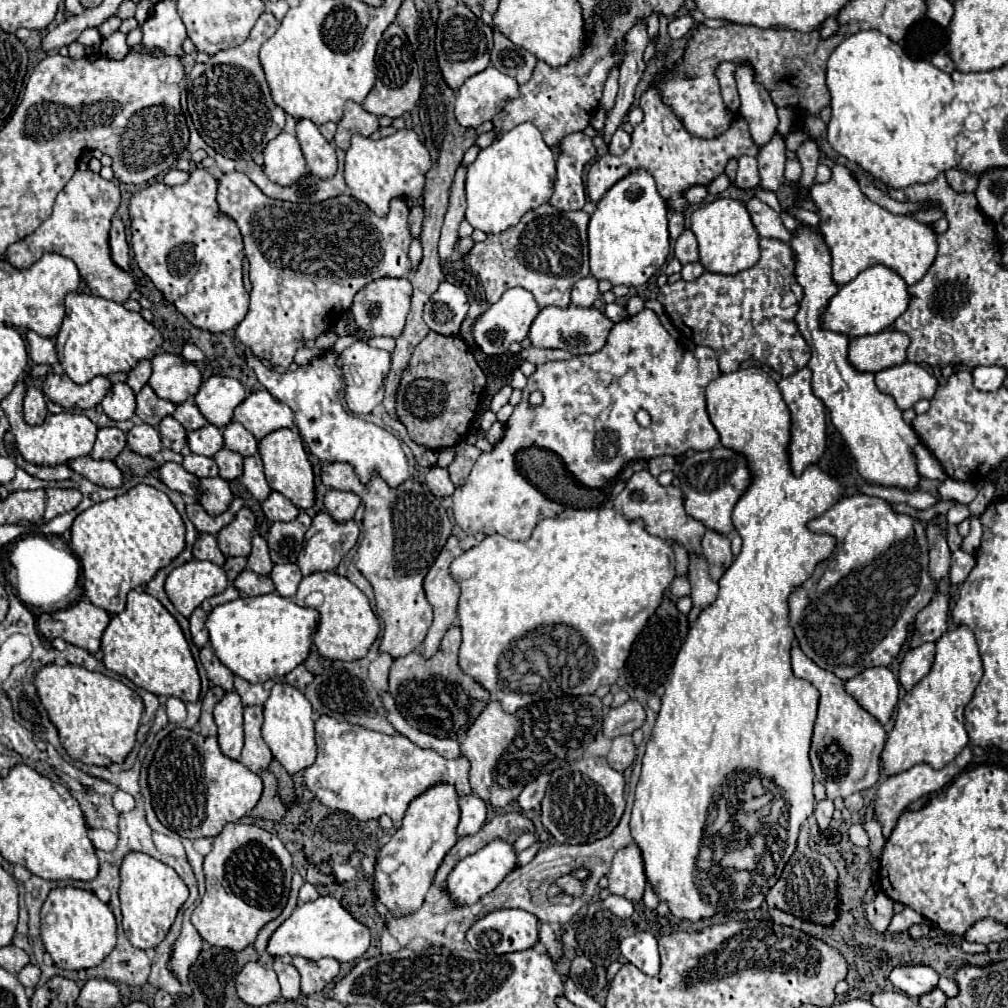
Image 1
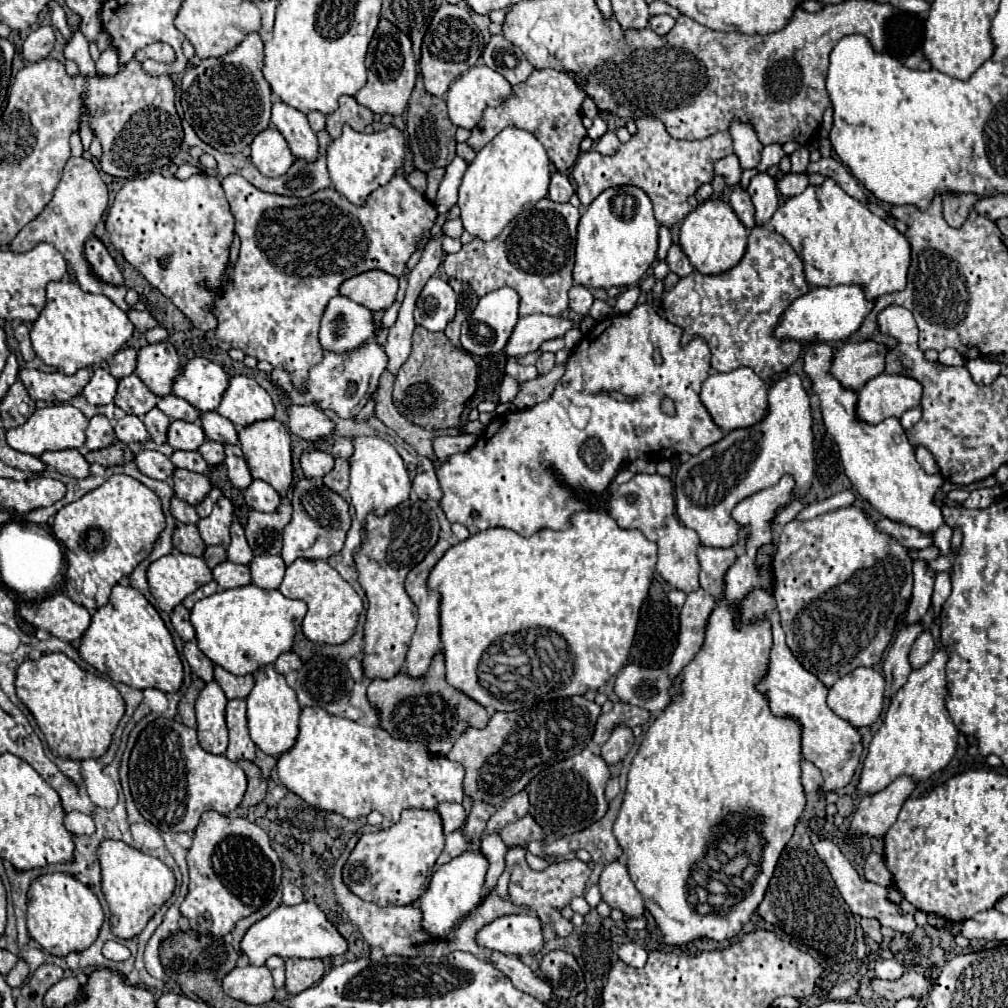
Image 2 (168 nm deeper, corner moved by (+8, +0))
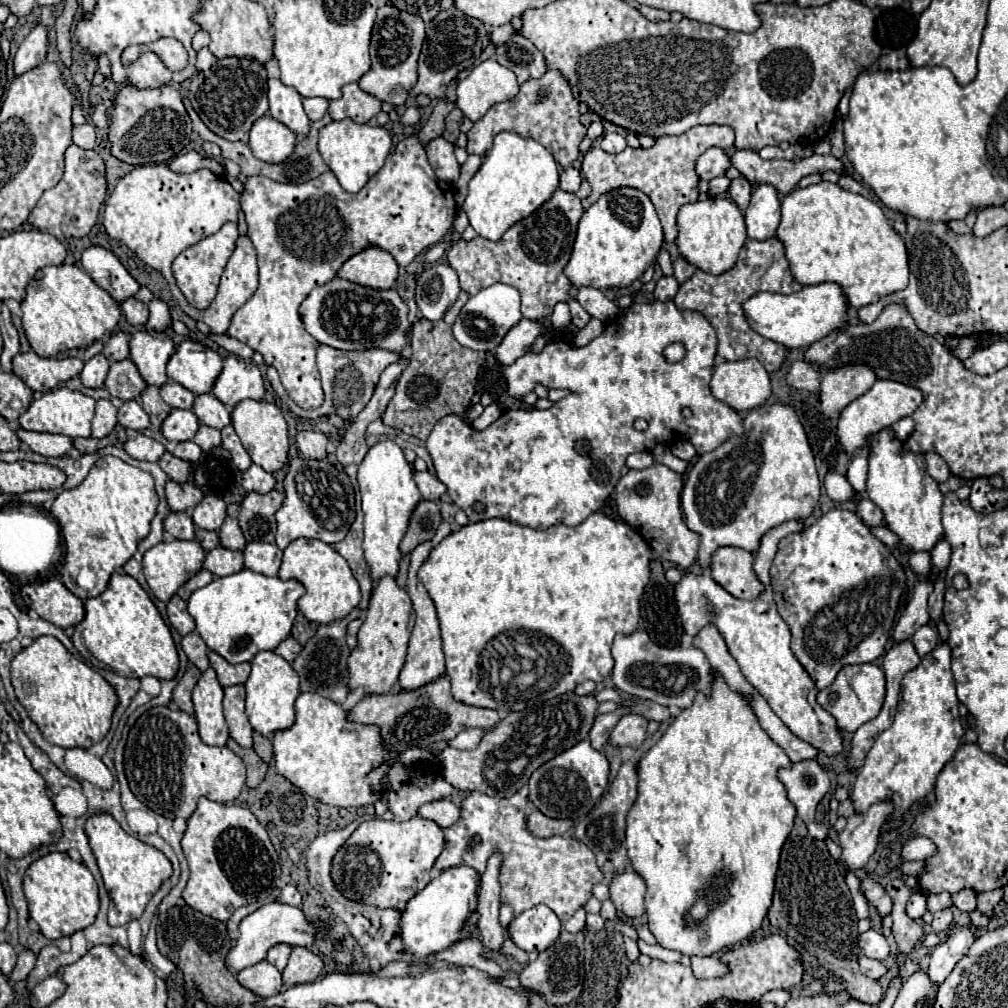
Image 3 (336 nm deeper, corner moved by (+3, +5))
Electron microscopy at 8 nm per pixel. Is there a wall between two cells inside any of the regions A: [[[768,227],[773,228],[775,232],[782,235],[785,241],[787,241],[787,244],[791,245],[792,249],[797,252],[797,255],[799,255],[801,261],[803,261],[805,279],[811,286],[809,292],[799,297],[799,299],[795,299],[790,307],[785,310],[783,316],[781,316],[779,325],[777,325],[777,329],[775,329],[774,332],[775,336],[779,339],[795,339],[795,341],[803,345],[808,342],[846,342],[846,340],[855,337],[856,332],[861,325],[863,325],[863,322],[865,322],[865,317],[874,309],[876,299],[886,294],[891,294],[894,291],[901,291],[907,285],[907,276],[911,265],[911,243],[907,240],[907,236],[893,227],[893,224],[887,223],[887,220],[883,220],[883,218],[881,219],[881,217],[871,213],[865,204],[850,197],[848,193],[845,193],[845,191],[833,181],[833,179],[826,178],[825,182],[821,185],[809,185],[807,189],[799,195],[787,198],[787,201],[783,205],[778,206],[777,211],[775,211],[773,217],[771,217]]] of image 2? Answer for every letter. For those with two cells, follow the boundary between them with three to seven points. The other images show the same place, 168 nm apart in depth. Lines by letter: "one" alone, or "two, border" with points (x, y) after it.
A: two, border (811, 287), (854, 282), (863, 287), (868, 298), (875, 299)

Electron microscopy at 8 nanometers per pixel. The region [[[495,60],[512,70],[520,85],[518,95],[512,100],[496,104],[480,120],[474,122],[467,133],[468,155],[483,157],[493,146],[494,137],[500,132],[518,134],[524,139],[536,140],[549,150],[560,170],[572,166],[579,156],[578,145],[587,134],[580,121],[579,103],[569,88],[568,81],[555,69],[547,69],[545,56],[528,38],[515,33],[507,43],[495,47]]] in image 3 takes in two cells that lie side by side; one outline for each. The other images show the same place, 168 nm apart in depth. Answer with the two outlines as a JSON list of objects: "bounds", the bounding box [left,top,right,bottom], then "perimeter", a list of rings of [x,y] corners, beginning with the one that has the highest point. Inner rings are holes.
[{"bounds":[495,33,547,85],"perimeter":[[[515,33],[507,43],[495,47],[495,60],[512,70],[519,85],[527,80],[538,79],[547,71],[545,56],[528,38]]]},{"bounds":[467,69,587,170],"perimeter":[[[547,69],[538,79],[530,79],[520,85],[518,95],[512,100],[496,104],[480,120],[474,122],[467,133],[468,155],[483,157],[493,146],[494,137],[500,132],[518,134],[524,139],[536,140],[549,150],[560,170],[572,166],[579,156],[578,145],[587,134],[580,121],[579,103],[569,88],[568,81],[555,69]]]}]

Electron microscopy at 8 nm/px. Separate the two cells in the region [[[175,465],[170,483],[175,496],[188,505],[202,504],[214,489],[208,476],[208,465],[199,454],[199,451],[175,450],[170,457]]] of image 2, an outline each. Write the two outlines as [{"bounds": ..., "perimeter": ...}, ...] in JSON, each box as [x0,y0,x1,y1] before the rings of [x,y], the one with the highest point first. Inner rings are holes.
[{"bounds":[170,450,208,474],"perimeter":[[[175,450],[170,457],[175,468],[185,469],[194,473],[208,474],[207,462],[199,454],[199,451]]]},{"bounds":[170,468,214,507],"perimeter":[[[175,468],[175,473],[173,473],[170,483],[175,496],[185,501],[188,505],[193,505],[193,507],[202,504],[209,492],[214,489],[208,474],[194,473],[178,468]]]}]

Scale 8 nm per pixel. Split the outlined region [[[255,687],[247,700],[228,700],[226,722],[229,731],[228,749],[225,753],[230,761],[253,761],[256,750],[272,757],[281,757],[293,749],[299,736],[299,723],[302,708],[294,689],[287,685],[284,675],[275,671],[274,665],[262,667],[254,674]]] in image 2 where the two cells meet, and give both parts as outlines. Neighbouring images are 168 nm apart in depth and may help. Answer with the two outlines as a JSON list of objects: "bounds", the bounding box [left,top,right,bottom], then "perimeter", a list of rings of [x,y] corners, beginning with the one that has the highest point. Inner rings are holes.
[{"bounds":[246,665,302,758],"perimeter":[[[274,665],[262,667],[254,676],[255,687],[246,700],[249,736],[258,750],[278,758],[297,742],[302,708],[294,689],[287,685],[284,675],[275,671]]]},{"bounds":[225,699,258,761],"perimeter":[[[245,699],[228,700],[226,722],[229,731],[228,749],[225,753],[230,761],[253,761],[258,750],[251,740],[247,722],[247,702]]]}]

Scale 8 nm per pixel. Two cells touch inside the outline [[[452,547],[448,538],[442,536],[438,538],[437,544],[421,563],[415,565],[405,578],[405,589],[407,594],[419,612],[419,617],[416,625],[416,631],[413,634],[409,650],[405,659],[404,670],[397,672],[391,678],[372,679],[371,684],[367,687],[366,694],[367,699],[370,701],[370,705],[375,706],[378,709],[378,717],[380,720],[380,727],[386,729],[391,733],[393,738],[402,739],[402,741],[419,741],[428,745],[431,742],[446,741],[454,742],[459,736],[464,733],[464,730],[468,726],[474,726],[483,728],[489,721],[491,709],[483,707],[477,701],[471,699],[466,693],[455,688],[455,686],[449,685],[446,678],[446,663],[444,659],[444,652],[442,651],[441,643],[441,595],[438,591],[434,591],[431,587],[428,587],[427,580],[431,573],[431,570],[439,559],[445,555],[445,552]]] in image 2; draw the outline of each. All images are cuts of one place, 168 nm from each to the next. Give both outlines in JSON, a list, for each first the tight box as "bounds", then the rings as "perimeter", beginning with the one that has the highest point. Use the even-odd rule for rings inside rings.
[{"bounds":[404,536,452,678],"perimeter":[[[442,536],[438,538],[437,544],[430,553],[427,553],[427,556],[421,563],[415,565],[411,571],[407,574],[405,578],[405,589],[407,594],[419,612],[419,617],[416,625],[416,631],[413,634],[411,643],[409,645],[409,650],[407,651],[407,656],[405,659],[404,672],[407,672],[413,678],[421,677],[424,675],[431,664],[432,658],[434,655],[442,651],[441,643],[441,595],[438,591],[434,591],[431,587],[428,587],[427,580],[431,573],[431,570],[439,559],[445,555],[445,552],[452,547],[452,544],[449,543],[448,538],[443,538]]]},{"bounds":[366,651,491,745],"perimeter":[[[443,651],[434,655],[428,670],[421,677],[413,678],[407,672],[402,671],[397,672],[391,678],[372,679],[371,684],[367,687],[366,694],[370,705],[378,709],[380,727],[391,733],[393,738],[402,739],[402,741],[419,741],[425,745],[438,741],[454,742],[468,726],[478,728],[486,726],[491,714],[491,709],[483,707],[483,705],[467,696],[466,693],[447,683]]]}]

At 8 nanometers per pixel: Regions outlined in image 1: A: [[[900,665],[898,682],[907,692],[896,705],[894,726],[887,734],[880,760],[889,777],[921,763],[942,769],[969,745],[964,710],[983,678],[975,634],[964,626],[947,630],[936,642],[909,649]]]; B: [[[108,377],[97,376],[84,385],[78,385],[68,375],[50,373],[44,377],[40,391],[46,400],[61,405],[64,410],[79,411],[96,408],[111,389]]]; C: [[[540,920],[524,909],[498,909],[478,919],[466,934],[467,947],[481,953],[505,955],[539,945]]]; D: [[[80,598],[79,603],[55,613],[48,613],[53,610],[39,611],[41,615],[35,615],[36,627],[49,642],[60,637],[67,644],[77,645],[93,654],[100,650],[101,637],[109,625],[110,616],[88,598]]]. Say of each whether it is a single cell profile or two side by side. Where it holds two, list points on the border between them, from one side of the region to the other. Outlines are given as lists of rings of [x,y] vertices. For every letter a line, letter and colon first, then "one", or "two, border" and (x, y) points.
A: two, border (936, 642), (934, 658), (929, 670), (907, 691)
B: one
C: one
D: one

